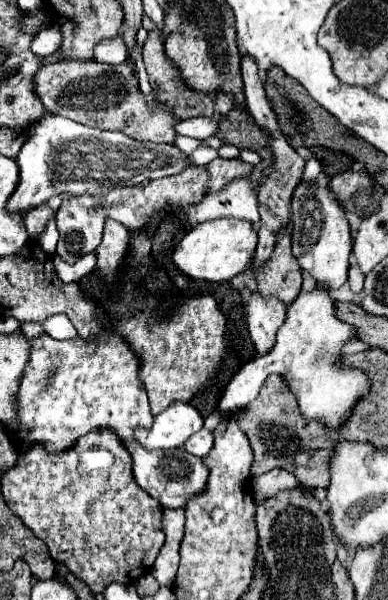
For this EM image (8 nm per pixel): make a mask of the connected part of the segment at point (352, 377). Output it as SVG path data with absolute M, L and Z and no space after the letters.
M316 287L310 293L302 293L288 307L286 323L280 327L276 335L276 347L264 355L250 359L230 381L226 387L220 409L222 411L238 411L244 405L254 401L259 395L265 379L269 375L282 375L292 393L298 399L298 407L306 419L324 419L328 429L338 429L348 419L352 407L368 395L370 381L360 369L340 369L340 347L354 339L352 325L346 325L336 319L336 307L324 287Z

